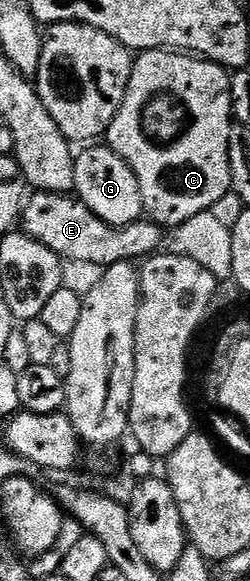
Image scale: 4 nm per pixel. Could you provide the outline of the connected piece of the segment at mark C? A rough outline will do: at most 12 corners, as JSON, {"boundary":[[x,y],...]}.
{"boundary":[[134,60],[104,139],[163,229],[230,186],[231,72]]}

